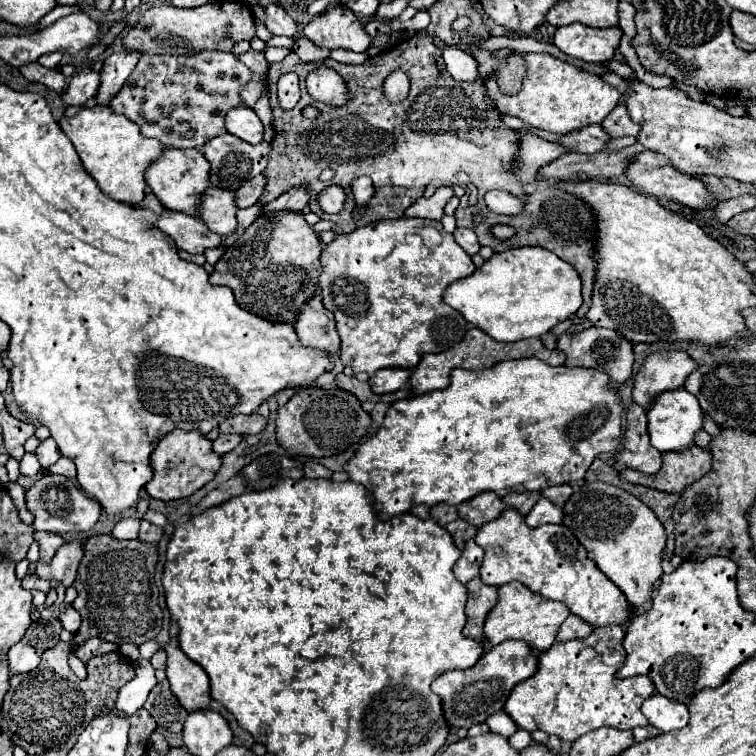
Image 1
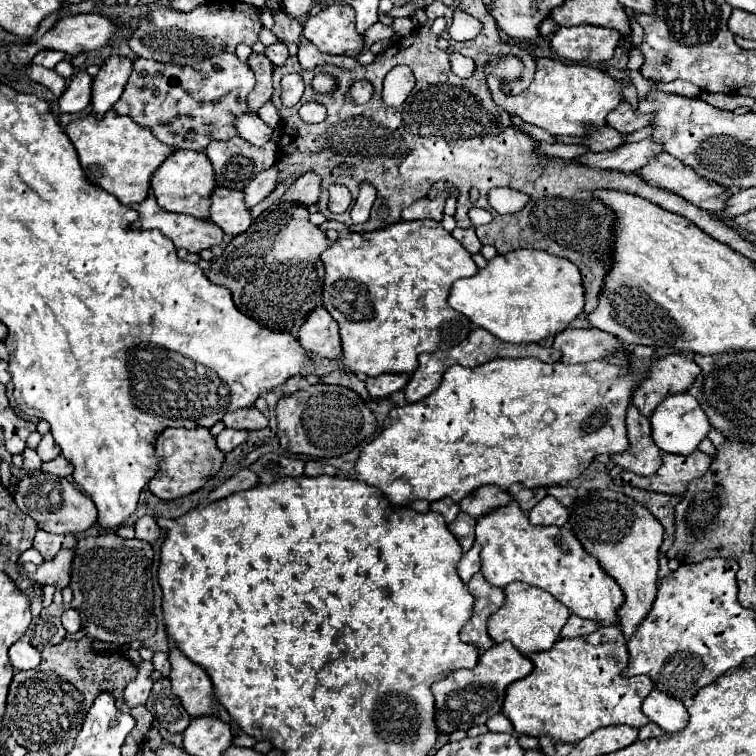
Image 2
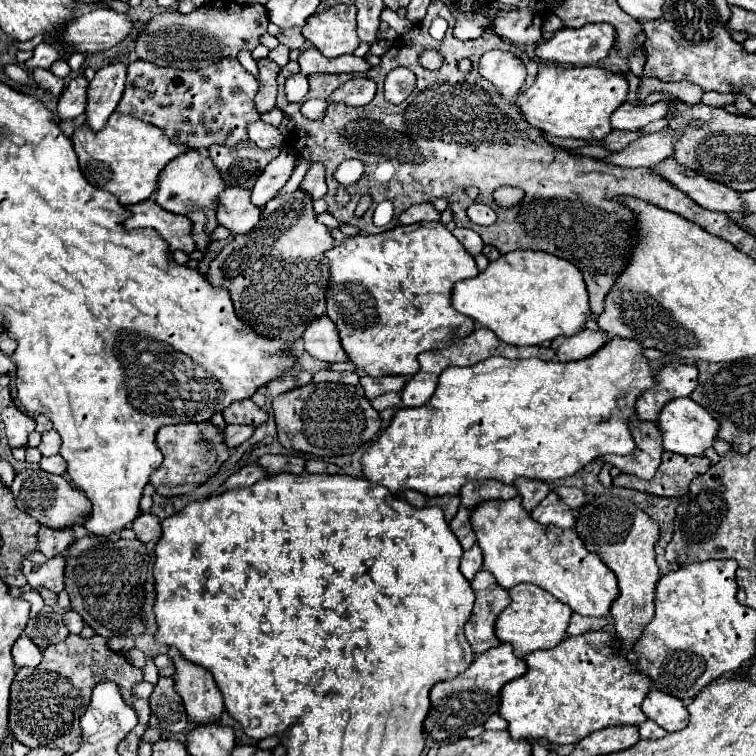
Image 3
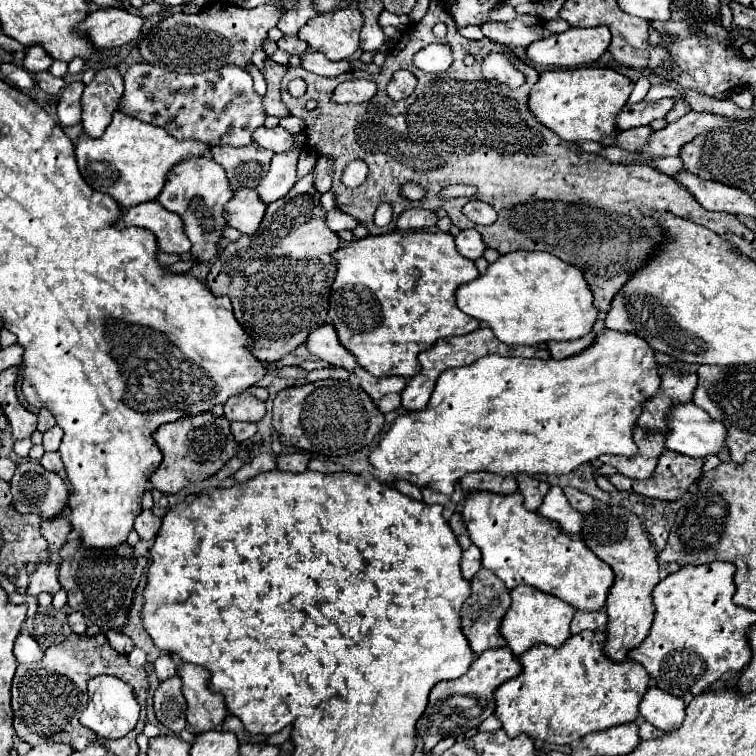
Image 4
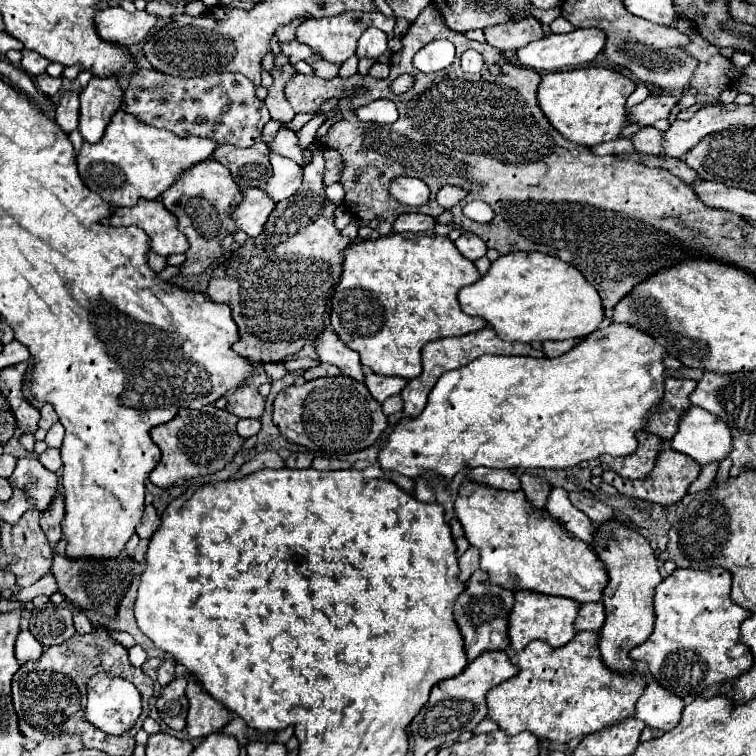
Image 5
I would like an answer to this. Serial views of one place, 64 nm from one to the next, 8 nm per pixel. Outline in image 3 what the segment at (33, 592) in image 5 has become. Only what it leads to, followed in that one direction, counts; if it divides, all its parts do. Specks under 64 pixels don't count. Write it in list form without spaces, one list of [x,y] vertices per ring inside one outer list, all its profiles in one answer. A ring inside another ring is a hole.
[[[58,554],[52,560],[48,560],[46,564],[38,566],[36,570],[28,572],[28,568],[24,568],[24,574],[28,578],[28,584],[34,590],[48,588],[58,594],[64,590],[64,568],[66,568],[66,558],[64,558],[64,554]]]

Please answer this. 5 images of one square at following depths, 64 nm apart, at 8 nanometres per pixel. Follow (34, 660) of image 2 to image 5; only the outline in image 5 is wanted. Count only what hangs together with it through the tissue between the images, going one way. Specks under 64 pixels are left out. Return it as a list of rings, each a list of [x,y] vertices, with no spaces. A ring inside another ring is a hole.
[[[22,630],[16,638],[16,658],[20,664],[28,662],[28,660],[38,660],[42,654],[42,644],[30,636],[28,630]]]

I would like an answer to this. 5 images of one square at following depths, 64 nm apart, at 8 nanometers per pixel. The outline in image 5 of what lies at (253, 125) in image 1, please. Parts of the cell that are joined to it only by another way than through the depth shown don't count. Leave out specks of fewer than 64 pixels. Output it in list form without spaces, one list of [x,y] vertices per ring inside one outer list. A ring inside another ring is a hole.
[[[284,126],[276,132],[274,140],[270,142],[270,150],[276,152],[276,154],[280,154],[280,156],[286,156],[286,158],[296,160],[298,164],[302,164],[302,160],[304,160],[302,150],[300,150],[300,146],[298,146],[296,134],[294,134],[292,130],[284,128]]]

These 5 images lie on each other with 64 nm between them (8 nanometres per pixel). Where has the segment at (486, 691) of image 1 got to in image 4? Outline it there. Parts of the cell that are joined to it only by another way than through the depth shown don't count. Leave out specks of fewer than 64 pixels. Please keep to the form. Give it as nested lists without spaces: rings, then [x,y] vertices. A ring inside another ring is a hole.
[[[504,646],[504,648],[482,652],[472,662],[470,670],[464,676],[460,676],[456,680],[448,680],[448,682],[438,682],[430,692],[430,702],[426,706],[424,716],[416,724],[418,738],[424,742],[424,752],[432,750],[446,736],[458,736],[460,738],[468,730],[480,726],[482,720],[486,720],[490,714],[494,714],[494,708],[496,708],[494,690],[500,684],[504,684],[506,680],[518,676],[520,672],[522,672],[522,664],[512,654],[512,650],[508,646]],[[482,702],[486,708],[480,708]]]

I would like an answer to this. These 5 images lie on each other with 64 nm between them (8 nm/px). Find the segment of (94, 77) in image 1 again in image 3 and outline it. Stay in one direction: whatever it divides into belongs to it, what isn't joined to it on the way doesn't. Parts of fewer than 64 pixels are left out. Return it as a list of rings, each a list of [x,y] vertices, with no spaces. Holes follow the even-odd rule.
[[[78,74],[70,80],[70,84],[66,86],[66,90],[58,100],[60,118],[72,120],[86,110],[86,90],[88,90],[88,80],[84,78],[84,74]]]

